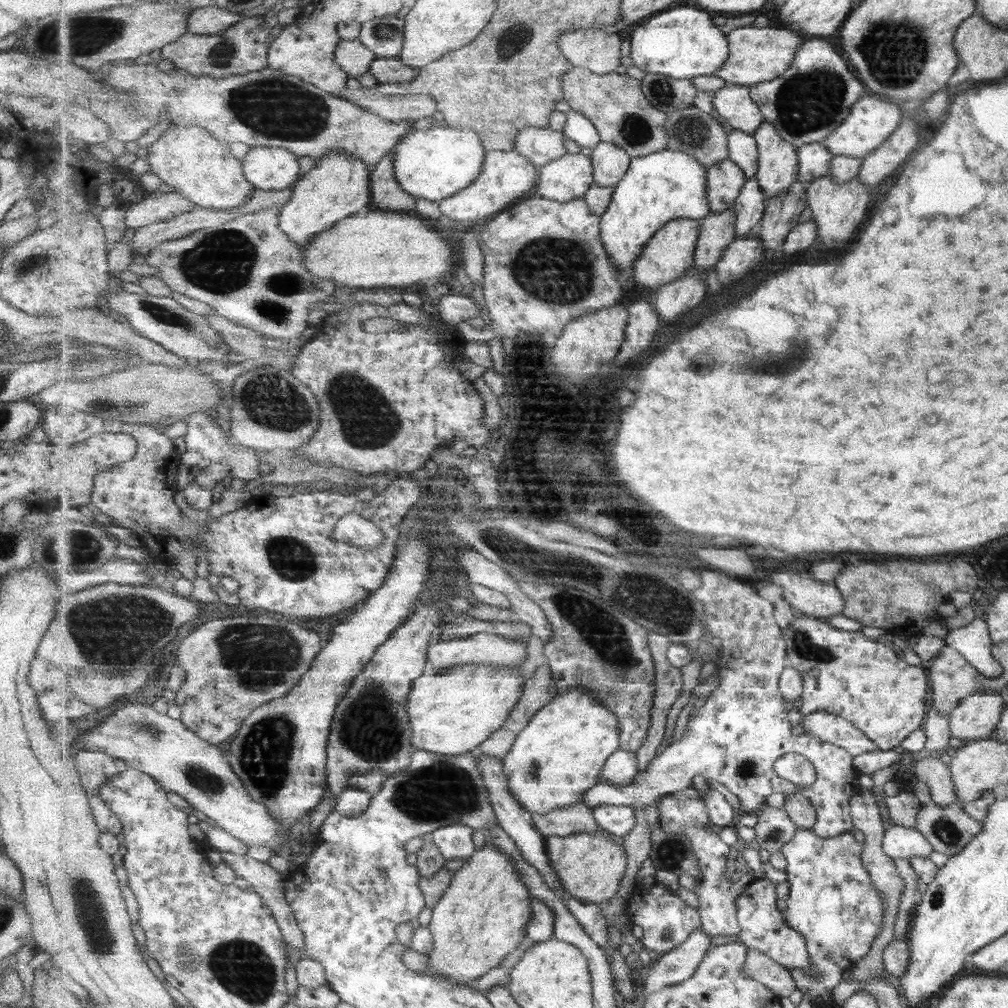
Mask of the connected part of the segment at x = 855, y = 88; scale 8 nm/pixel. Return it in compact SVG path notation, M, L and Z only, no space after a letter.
M810 39L800 48L799 54L784 75L775 80L751 86L751 95L753 100L759 101L764 120L775 124L777 132L780 132L785 140L799 147L800 174L798 180L805 185L805 188L808 189L814 180L830 174L830 162L834 154L820 142L828 139L848 118L852 104L863 94L861 83L849 72L849 64L829 42Z

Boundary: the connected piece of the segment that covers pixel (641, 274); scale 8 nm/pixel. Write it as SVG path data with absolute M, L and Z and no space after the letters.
M680 218L669 221L660 231L656 232L647 247L641 251L641 257L633 265L635 281L640 286L653 288L655 291L687 275L687 271L693 268L696 259L697 241L700 238L701 220Z

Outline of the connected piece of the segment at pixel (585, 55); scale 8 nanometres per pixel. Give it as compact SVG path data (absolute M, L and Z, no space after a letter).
M610 29L566 30L559 38L563 55L574 66L597 74L615 72L621 66L621 36Z

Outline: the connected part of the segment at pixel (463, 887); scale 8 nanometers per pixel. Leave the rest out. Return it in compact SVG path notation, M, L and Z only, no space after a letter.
M485 844L465 861L465 864L454 871L453 881L444 897L434 906L429 928L432 929L434 950L428 952L426 972L438 978L446 978L459 984L474 987L473 982L479 980L491 969L499 966L511 952L519 948L519 944L528 936L528 924L532 919L532 900L528 884L517 869L517 861L508 853L501 852L494 845Z

